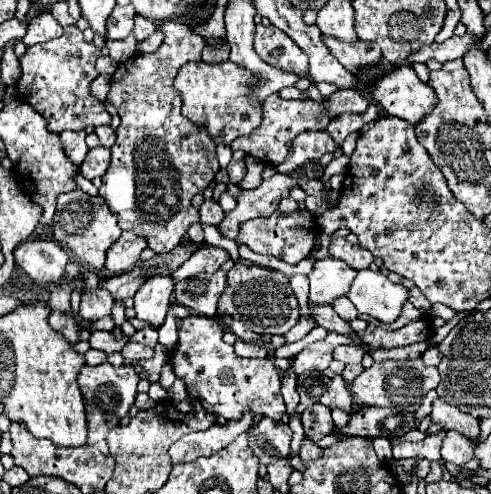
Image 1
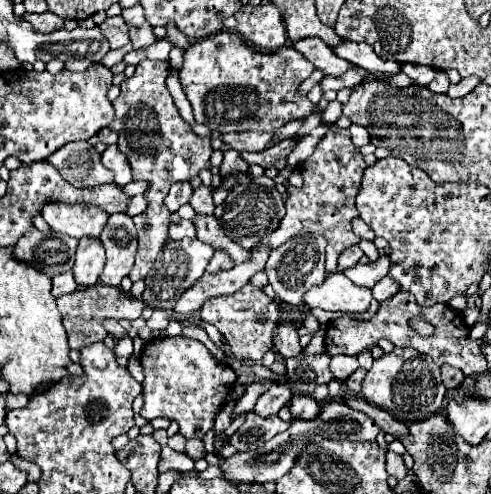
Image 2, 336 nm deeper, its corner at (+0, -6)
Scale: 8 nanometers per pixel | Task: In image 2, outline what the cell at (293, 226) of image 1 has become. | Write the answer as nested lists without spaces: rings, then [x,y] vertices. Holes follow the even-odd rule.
[[[328,132],[316,146],[314,154],[308,156],[302,166],[302,188],[288,186],[288,198],[286,198],[286,216],[282,218],[278,230],[274,230],[270,236],[266,236],[260,244],[266,244],[270,248],[282,246],[286,240],[300,236],[300,234],[322,234],[328,240],[326,248],[326,272],[338,272],[336,260],[338,254],[342,254],[344,248],[358,244],[362,238],[358,238],[352,232],[352,220],[358,218],[356,210],[356,194],[362,186],[362,174],[366,170],[364,156],[360,154],[360,148],[352,144],[348,136],[340,136],[336,132]]]

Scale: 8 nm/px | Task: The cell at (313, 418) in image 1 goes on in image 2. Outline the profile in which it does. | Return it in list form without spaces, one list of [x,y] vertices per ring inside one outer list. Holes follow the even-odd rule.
[[[294,396],[290,400],[290,412],[300,420],[310,420],[320,414],[320,404],[310,396]]]

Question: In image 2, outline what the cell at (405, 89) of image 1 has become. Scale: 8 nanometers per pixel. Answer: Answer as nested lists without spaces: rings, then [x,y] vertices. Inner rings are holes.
[[[302,38],[300,42],[292,44],[292,48],[304,54],[304,58],[308,58],[308,62],[312,62],[314,68],[322,70],[324,74],[342,76],[348,68],[352,68],[348,60],[338,58],[320,38]]]

